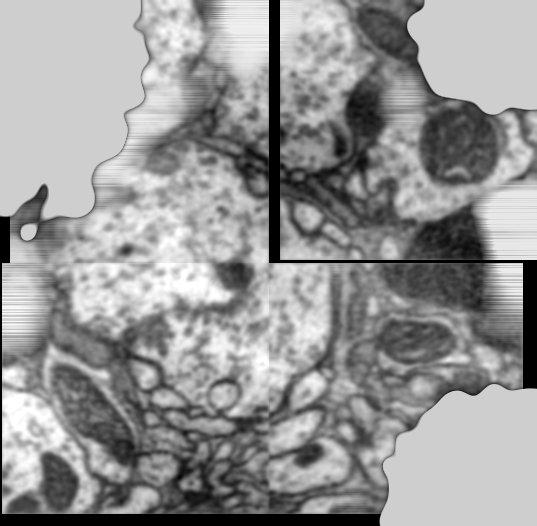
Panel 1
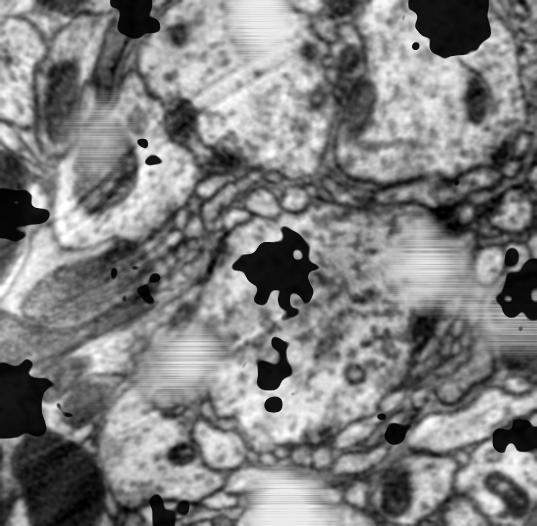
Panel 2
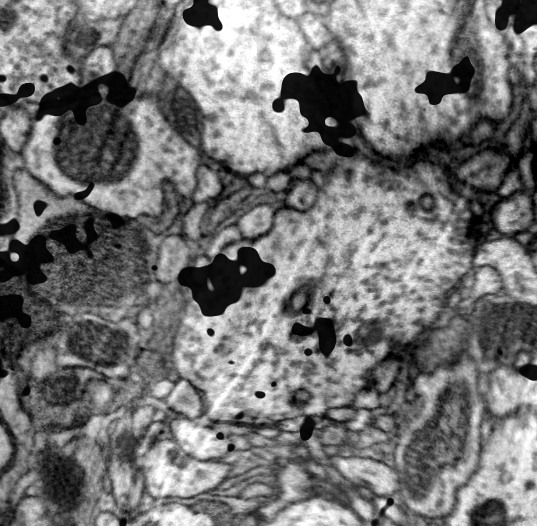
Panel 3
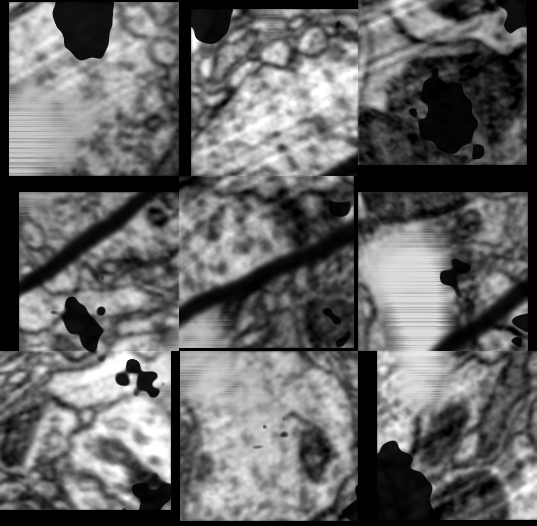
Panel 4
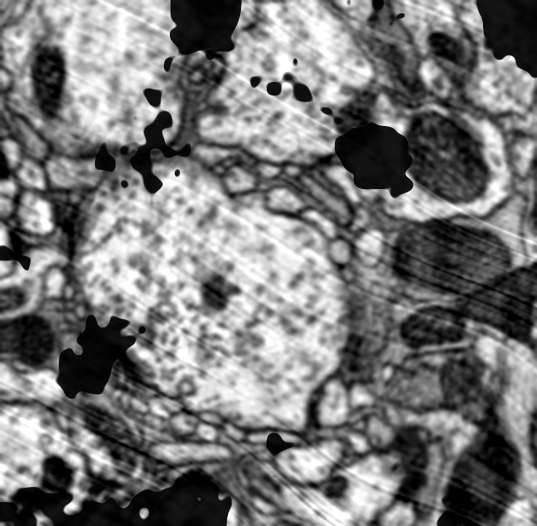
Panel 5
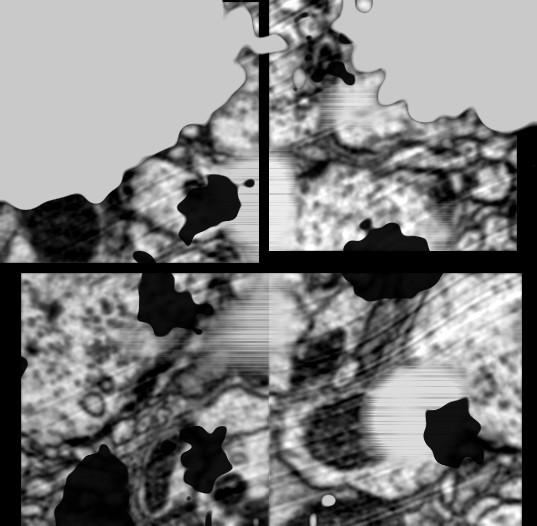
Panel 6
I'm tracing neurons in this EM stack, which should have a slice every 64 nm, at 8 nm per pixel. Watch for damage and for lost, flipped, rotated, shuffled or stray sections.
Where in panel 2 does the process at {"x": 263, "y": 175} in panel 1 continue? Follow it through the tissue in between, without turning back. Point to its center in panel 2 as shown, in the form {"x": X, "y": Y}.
{"x": 296, "y": 199}

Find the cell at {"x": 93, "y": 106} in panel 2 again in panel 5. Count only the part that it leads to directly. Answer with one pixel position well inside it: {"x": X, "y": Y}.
{"x": 431, "y": 77}

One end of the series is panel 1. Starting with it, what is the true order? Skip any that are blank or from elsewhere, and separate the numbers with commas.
1, 3, 5, 6, 4, 2

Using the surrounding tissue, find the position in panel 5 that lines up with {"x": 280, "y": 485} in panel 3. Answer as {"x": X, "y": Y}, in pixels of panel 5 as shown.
{"x": 233, "y": 485}

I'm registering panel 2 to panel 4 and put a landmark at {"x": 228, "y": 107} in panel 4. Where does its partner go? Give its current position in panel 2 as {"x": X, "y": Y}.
{"x": 223, "y": 260}

